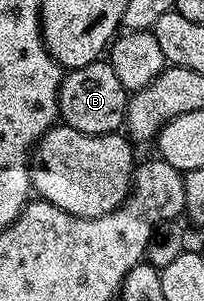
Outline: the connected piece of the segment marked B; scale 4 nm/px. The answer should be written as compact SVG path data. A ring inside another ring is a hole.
M99 60L92 64L84 64L84 68L63 73L58 93L58 113L61 121L76 128L76 132L113 134L123 129L127 101L128 92L124 84L120 84L120 79L109 61Z

